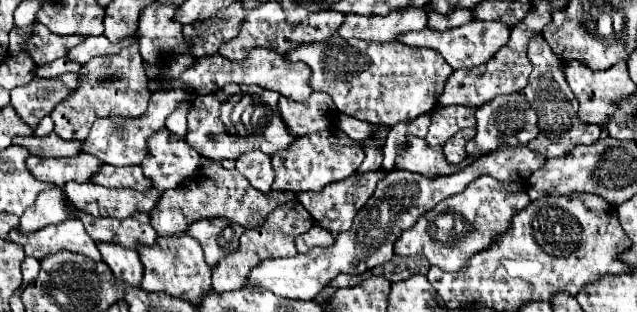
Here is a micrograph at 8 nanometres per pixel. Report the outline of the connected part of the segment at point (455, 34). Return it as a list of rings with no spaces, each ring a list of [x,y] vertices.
[[[470,21],[450,31],[432,31],[432,29],[410,31],[398,37],[398,41],[410,47],[424,47],[424,49],[438,51],[452,69],[472,69],[490,61],[490,57],[494,57],[494,53],[506,45],[508,37],[510,37],[510,27],[506,27],[500,21]]]

